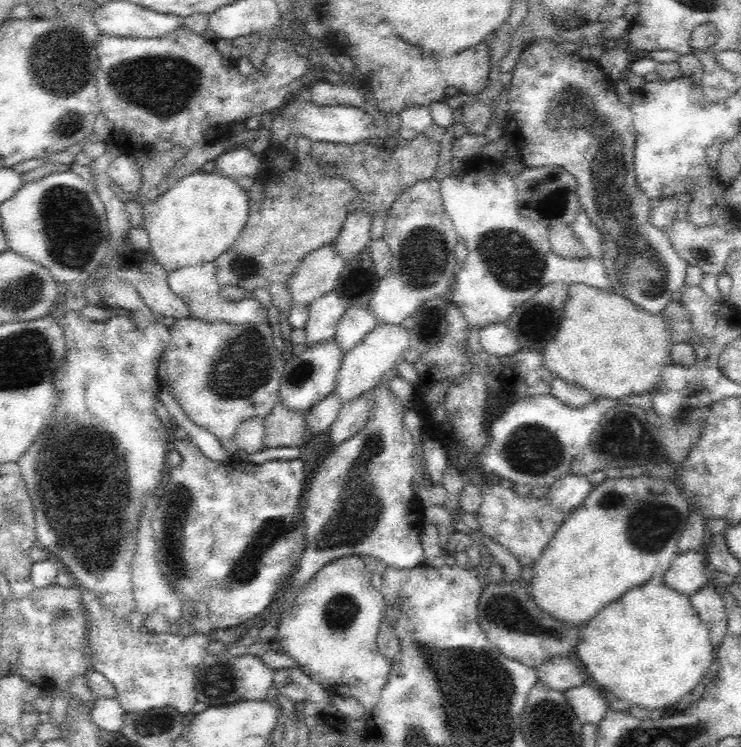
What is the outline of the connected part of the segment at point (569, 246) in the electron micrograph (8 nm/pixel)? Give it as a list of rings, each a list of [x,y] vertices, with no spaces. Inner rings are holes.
[[[554,220],[547,226],[548,239],[551,243],[551,250],[557,256],[566,259],[582,259],[588,258],[589,255],[582,249],[578,239],[574,235],[570,225]]]

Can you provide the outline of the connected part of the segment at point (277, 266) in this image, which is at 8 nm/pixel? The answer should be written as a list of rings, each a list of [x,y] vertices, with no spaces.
[[[270,147],[268,154],[261,156],[262,166],[254,176],[254,183],[248,190],[249,216],[245,228],[234,241],[229,252],[224,252],[212,262],[218,285],[231,285],[244,289],[250,294],[256,288],[265,288],[271,295],[272,305],[288,315],[294,306],[292,297],[288,293],[288,280],[294,269],[298,268],[306,254],[314,250],[329,246],[342,231],[349,216],[349,204],[356,196],[356,190],[350,182],[337,176],[328,176],[320,167],[306,156],[303,162],[294,154],[287,154],[282,147]]]

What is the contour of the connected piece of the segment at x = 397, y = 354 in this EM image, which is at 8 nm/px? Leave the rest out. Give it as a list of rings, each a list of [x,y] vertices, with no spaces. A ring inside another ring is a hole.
[[[376,325],[358,346],[344,353],[342,366],[338,370],[333,393],[341,402],[350,402],[375,389],[385,373],[394,369],[402,361],[402,352],[409,349],[409,332],[401,325]],[[398,358],[398,362],[396,362]]]

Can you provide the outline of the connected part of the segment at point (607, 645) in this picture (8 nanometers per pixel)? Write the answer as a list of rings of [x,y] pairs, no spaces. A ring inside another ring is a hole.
[[[650,582],[633,588],[621,599],[602,608],[588,624],[584,624],[584,628],[580,628],[580,640],[575,647],[586,672],[602,690],[628,702],[630,706],[649,711],[673,708],[683,700],[703,681],[715,657],[709,628],[694,610],[690,597],[668,588],[663,582]]]

